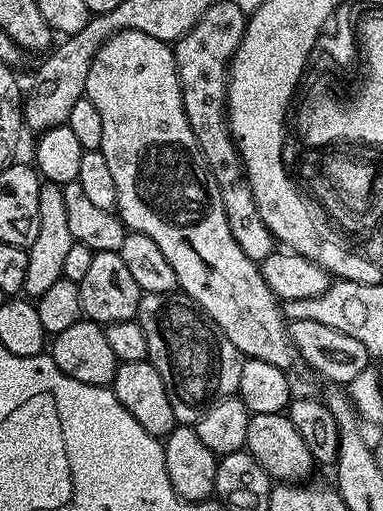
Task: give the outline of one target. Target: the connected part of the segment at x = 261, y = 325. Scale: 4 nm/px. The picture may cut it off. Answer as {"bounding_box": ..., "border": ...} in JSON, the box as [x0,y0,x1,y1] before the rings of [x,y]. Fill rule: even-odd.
{"bounding_box":[84,30,300,372],"border":[[[122,30],[118,34],[113,34],[96,52],[96,56],[92,60],[92,68],[88,68],[88,84],[84,97],[92,100],[92,104],[96,104],[96,109],[100,111],[100,124],[104,128],[101,152],[104,160],[108,160],[108,168],[112,172],[112,180],[116,184],[116,200],[118,201],[116,213],[122,219],[127,231],[148,236],[148,240],[152,240],[156,244],[156,248],[160,248],[160,252],[164,252],[168,264],[172,264],[172,272],[176,272],[178,290],[185,294],[189,301],[195,302],[217,324],[220,332],[224,332],[224,336],[228,336],[228,340],[232,340],[232,344],[236,344],[236,348],[243,356],[265,360],[266,363],[276,364],[276,368],[287,372],[293,371],[293,366],[299,365],[300,359],[298,349],[295,348],[290,339],[290,331],[287,319],[284,317],[283,307],[276,301],[272,288],[268,288],[259,263],[244,256],[244,248],[240,248],[240,244],[236,244],[236,236],[232,236],[232,228],[228,228],[228,216],[224,216],[224,200],[220,200],[220,188],[216,188],[216,180],[211,176],[210,168],[200,152],[200,144],[196,144],[196,136],[188,124],[188,116],[184,116],[184,100],[180,92],[180,80],[176,72],[173,49],[167,43],[156,40],[156,36],[144,36],[144,32]]]}

